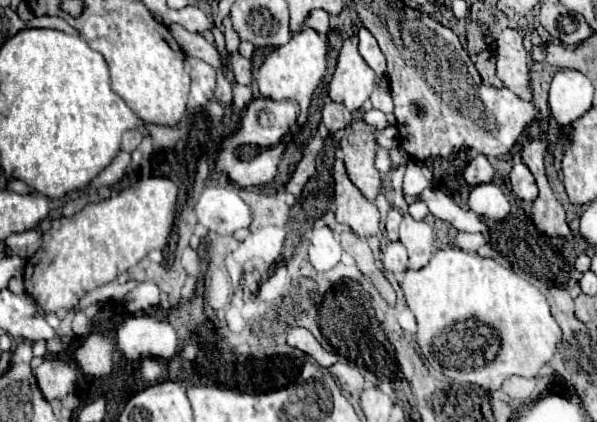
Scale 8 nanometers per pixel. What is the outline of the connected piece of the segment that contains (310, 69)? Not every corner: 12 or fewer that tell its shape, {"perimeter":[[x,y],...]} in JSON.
{"perimeter":[[303,29],[271,51],[255,81],[261,97],[297,101],[303,126],[327,71],[323,41]]}

